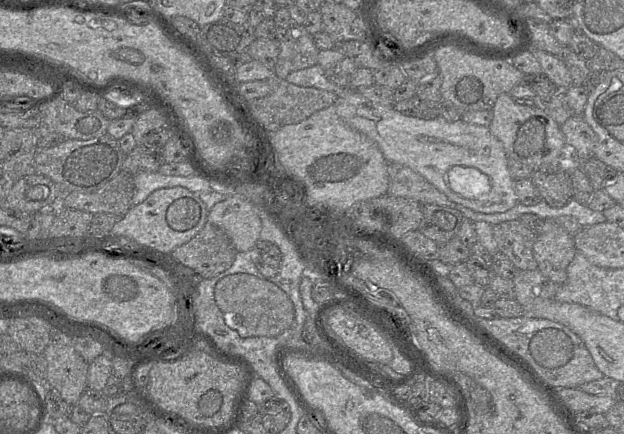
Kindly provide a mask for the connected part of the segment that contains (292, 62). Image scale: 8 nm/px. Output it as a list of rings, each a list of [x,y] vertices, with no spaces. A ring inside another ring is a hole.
[[[292,23],[281,40],[279,40],[279,56],[273,69],[281,79],[295,71],[318,64],[319,49],[313,36],[304,25]]]

